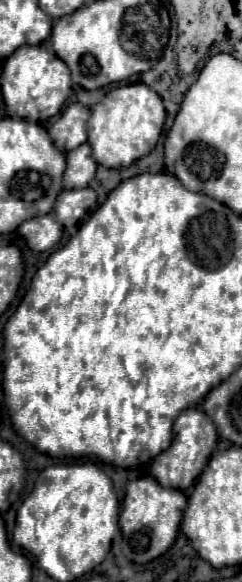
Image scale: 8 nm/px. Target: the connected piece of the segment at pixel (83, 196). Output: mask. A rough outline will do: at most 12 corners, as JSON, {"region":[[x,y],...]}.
{"region":[[91,188],[61,190],[53,216],[75,226],[97,202]]}

